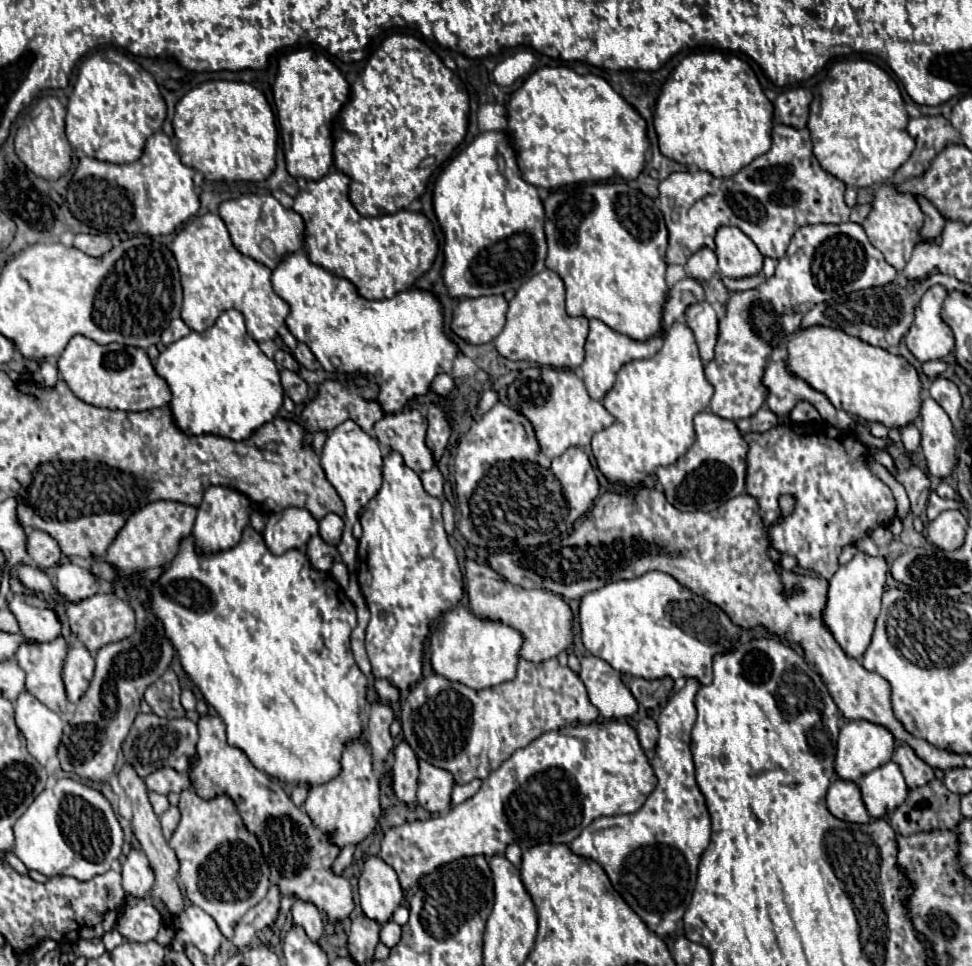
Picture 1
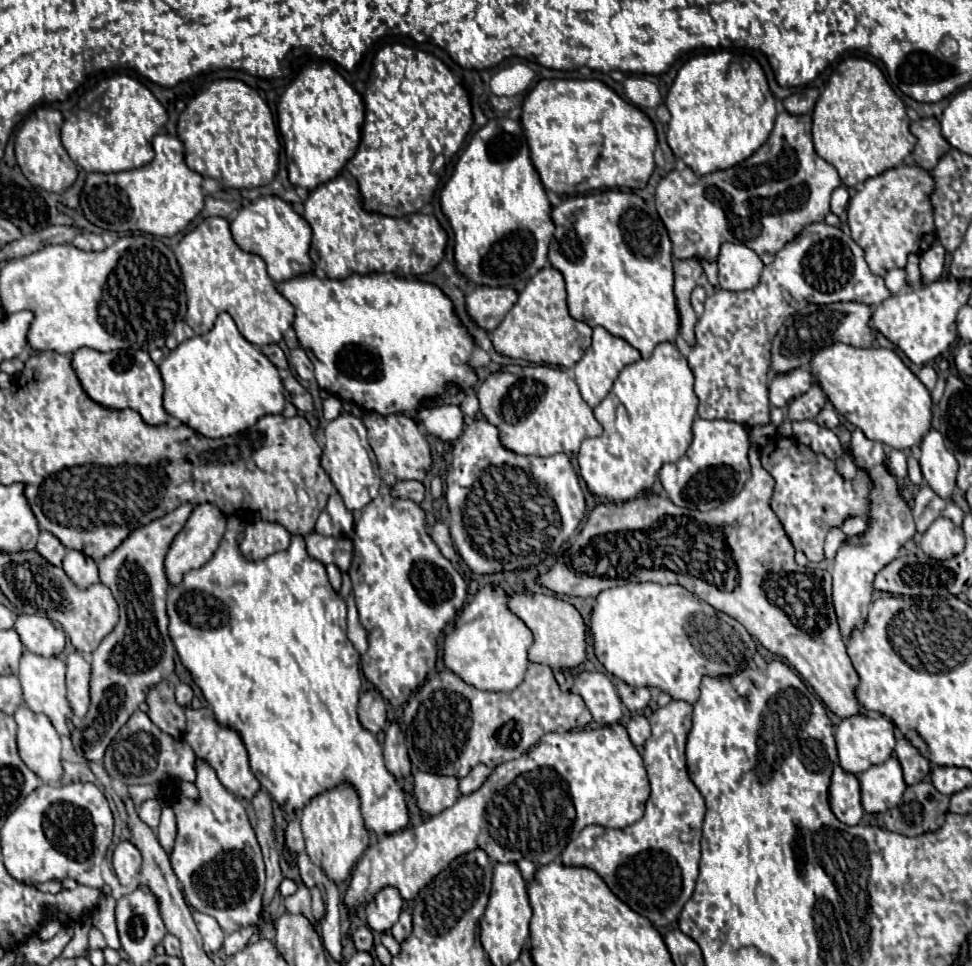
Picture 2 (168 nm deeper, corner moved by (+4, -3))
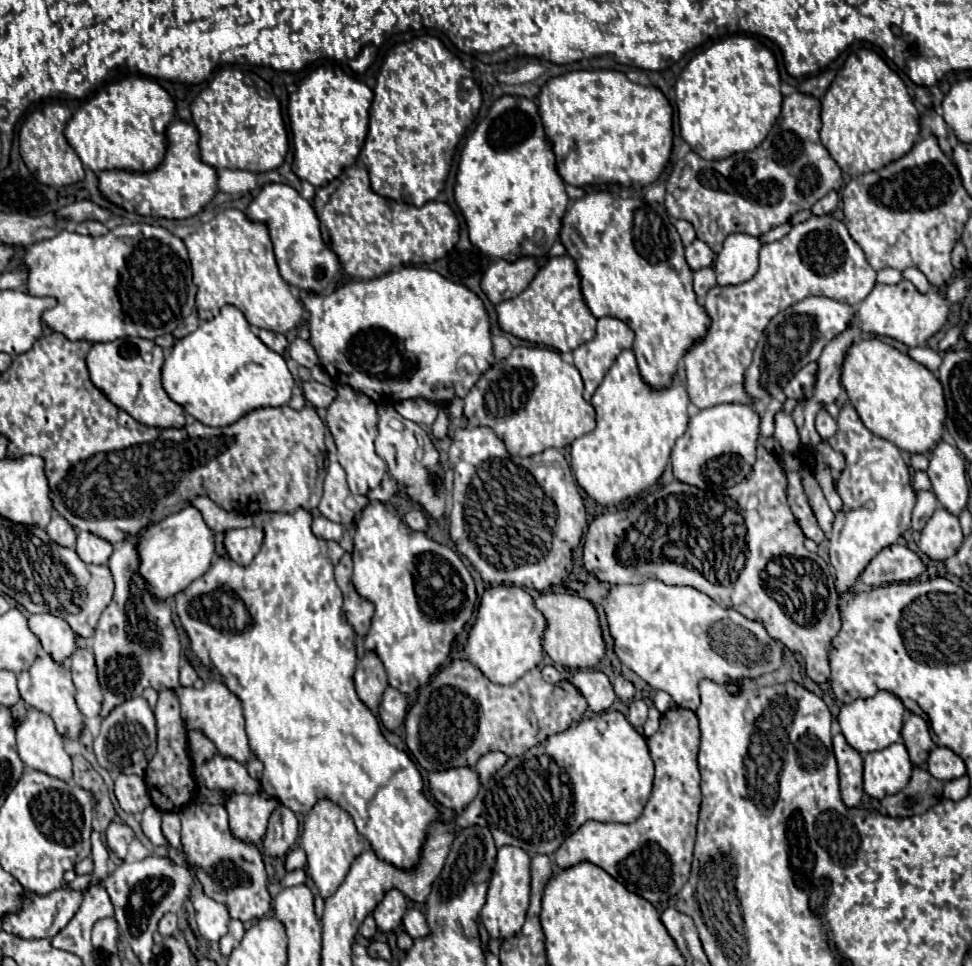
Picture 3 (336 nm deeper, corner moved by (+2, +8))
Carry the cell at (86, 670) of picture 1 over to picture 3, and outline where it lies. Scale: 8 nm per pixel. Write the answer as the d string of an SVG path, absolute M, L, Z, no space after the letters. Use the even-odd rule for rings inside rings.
M76 648L70 656L72 666L72 680L76 686L76 704L80 712L88 718L94 718L100 714L102 704L102 690L96 678L96 666L94 666L94 654L86 648Z

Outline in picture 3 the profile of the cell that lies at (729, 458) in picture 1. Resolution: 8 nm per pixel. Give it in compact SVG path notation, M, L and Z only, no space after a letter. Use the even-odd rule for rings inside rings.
M720 404L700 410L690 418L690 426L672 448L670 464L676 480L706 488L730 488L740 484L752 470L758 442L758 414L750 406Z

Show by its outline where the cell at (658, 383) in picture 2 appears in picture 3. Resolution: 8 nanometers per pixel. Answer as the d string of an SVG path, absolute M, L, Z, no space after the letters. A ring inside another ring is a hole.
M622 350L590 402L598 414L596 428L572 442L572 470L592 500L616 506L662 476L674 442L688 428L686 378L676 374L670 386L656 390L642 380L634 352Z

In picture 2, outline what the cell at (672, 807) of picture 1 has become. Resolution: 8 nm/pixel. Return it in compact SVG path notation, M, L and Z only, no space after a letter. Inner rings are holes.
M670 701L652 713L650 725L652 735L644 745L642 757L652 795L646 801L644 817L624 829L606 829L600 825L582 829L578 839L570 841L562 851L562 863L596 871L630 909L648 917L656 927L666 927L678 919L694 891L706 805L690 781L684 757L686 737L692 727L692 705Z

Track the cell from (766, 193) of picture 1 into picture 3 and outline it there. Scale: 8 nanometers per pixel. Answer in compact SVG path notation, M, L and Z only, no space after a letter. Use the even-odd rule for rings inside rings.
M794 92L784 98L782 114L768 132L766 140L750 152L738 152L736 156L724 160L702 160L696 152L688 152L676 166L672 168L666 180L666 200L664 206L674 220L686 220L694 226L696 236L706 242L714 252L722 250L722 242L732 232L744 232L760 238L776 226L786 224L792 214L800 210L810 210L820 198L824 198L832 188L842 186L842 172L838 164L832 160L828 150L822 146L820 138L820 100L806 96L802 92ZM716 222L716 234L710 232L710 224Z

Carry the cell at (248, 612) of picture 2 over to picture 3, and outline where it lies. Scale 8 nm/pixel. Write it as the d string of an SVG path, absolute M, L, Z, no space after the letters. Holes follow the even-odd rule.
M296 510L296 514L276 514L272 512L254 514L254 525L263 530L266 538L264 538L264 546L260 548L260 552L256 554L252 564L240 566L228 554L218 556L202 578L198 578L194 584L190 584L188 590L176 594L176 614L180 618L182 628L186 630L188 638L190 638L192 652L200 658L200 662L212 672L212 676L218 682L226 684L226 680L228 680L228 690L234 692L242 702L244 716L246 716L246 734L248 734L248 740L250 740L252 754L264 764L262 790L266 794L278 798L292 812L300 812L300 814L308 814L308 810L314 806L314 802L318 798L334 800L336 804L344 806L344 810L348 810L348 814L354 818L354 824L356 824L358 832L366 840L370 840L370 846L374 848L378 858L406 870L406 868L412 868L418 862L420 850L422 850L422 844L424 844L424 838L426 838L428 824L438 818L438 812L426 800L426 796L422 792L422 788L424 788L422 776L420 776L418 768L414 766L414 762L410 760L410 756L386 742L386 738L380 732L380 724L378 724L376 716L362 704L362 700L358 698L358 694L354 690L352 676L354 676L354 670L356 670L356 648L354 648L356 634L354 634L352 626L348 626L342 618L342 590L338 588L336 580L332 580L334 566L328 558L328 546L326 546L324 540L320 540L312 534L310 522L312 522L312 514L308 510Z

